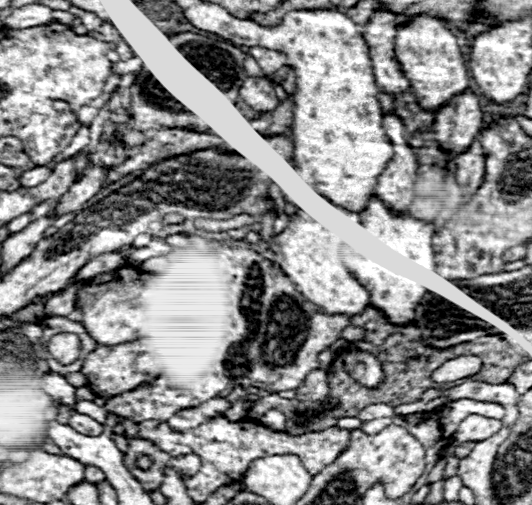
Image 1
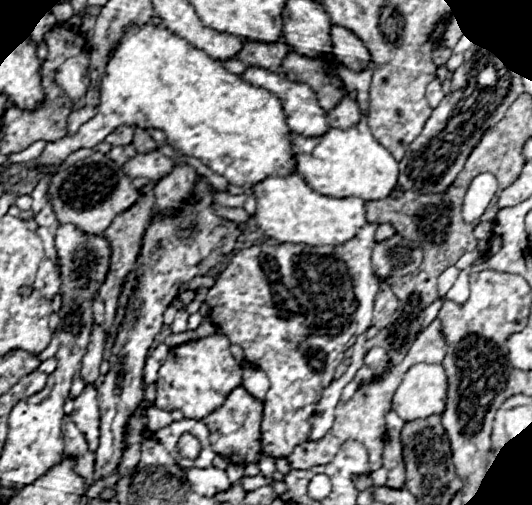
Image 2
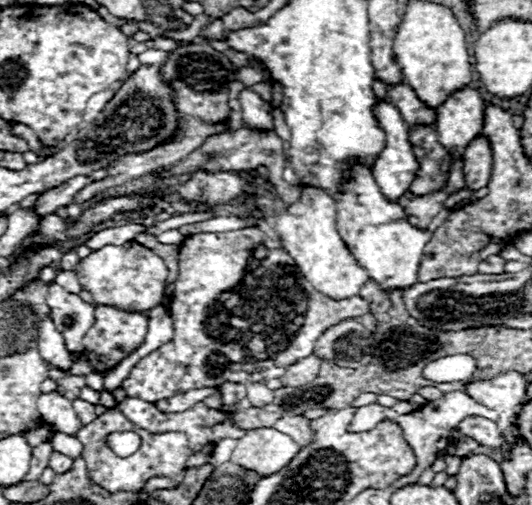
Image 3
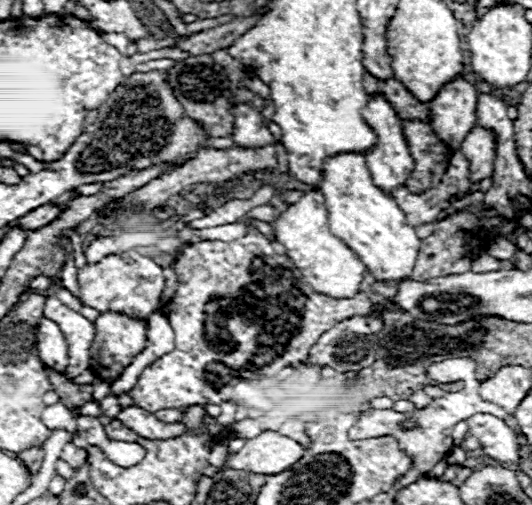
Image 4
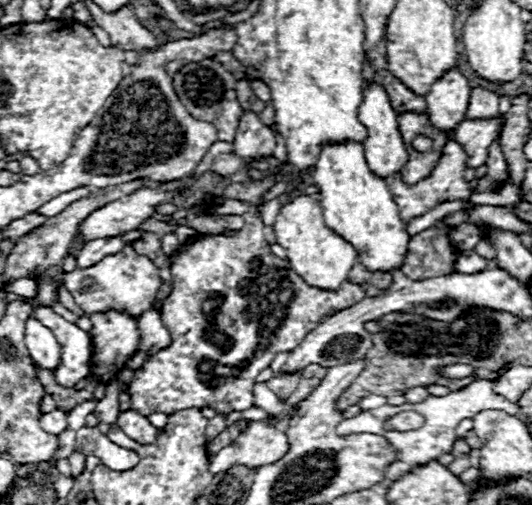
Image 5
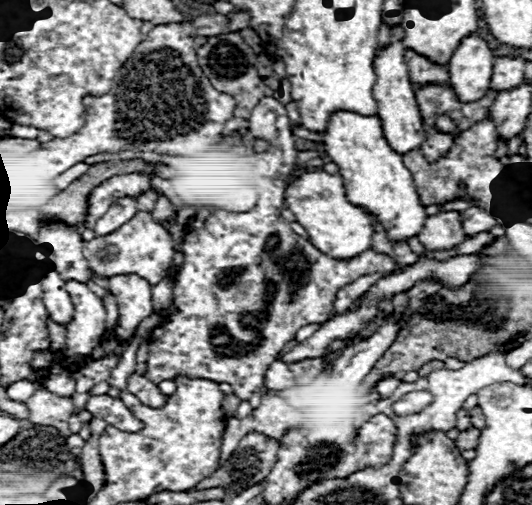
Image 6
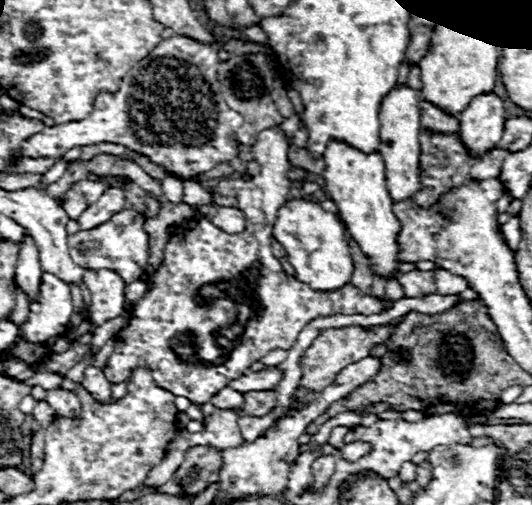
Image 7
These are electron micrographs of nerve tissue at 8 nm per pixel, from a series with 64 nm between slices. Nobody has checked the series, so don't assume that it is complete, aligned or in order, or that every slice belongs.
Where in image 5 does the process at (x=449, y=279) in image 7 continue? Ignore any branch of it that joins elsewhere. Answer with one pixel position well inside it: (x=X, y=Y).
(x=464, y=237)

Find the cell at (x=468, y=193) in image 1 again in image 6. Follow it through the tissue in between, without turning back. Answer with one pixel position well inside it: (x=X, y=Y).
(x=511, y=109)

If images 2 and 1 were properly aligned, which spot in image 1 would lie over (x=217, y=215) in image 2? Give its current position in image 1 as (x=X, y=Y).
(x=247, y=201)

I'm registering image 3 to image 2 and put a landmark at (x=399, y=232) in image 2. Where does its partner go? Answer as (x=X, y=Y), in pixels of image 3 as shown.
(x=370, y=332)

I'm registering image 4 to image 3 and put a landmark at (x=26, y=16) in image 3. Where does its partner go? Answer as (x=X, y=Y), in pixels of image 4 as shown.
(x=18, y=30)

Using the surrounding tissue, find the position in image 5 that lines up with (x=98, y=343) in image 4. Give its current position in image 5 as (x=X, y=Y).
(x=94, y=348)

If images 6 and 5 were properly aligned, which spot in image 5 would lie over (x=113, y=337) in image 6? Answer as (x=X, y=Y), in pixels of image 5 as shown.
(x=96, y=371)

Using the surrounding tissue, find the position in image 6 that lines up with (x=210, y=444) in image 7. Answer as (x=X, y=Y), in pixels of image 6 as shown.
(x=261, y=425)

